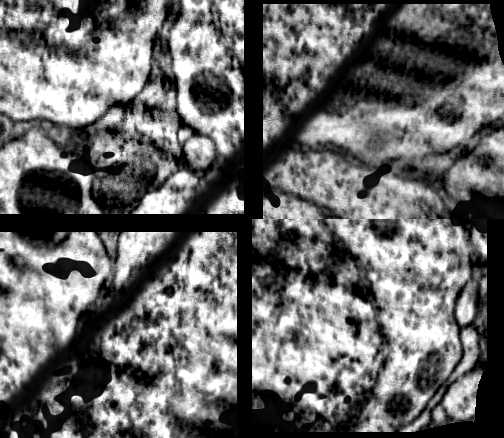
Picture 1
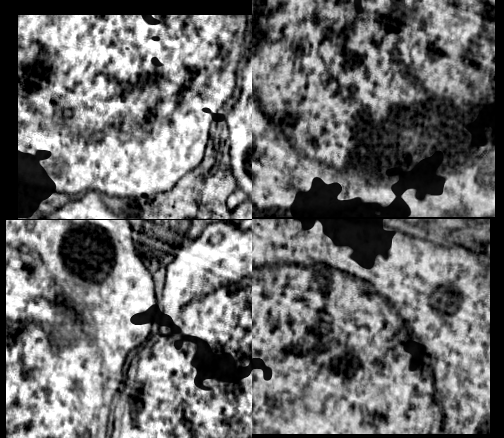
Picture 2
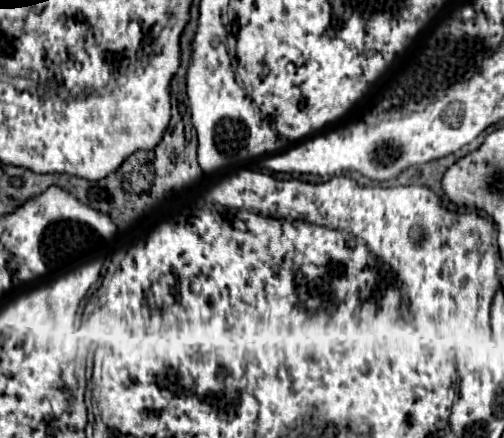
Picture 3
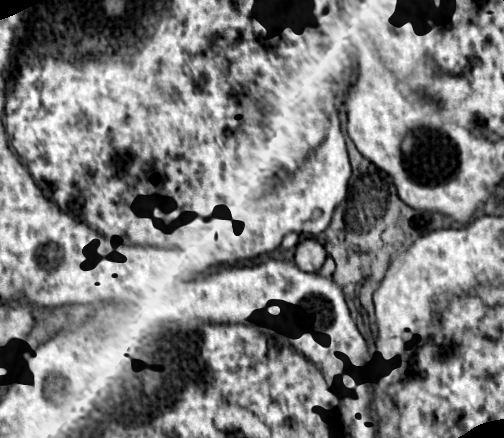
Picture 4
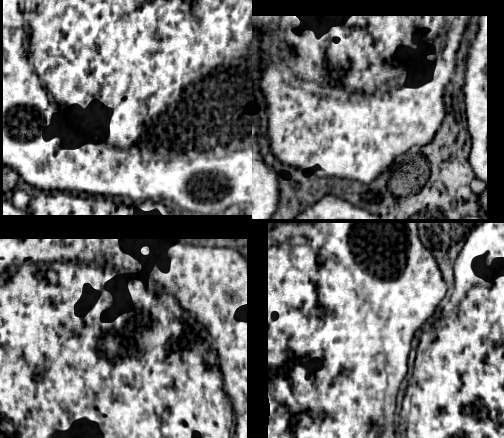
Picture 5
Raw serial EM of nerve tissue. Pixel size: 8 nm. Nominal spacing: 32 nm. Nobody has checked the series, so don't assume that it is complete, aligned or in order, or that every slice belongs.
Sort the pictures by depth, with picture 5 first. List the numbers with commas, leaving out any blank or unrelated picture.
5, 3, 1, 4, 2

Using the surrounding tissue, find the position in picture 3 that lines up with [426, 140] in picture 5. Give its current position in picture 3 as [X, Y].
[151, 138]

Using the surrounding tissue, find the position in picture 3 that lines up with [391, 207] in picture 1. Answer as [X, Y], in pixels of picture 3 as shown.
[399, 215]

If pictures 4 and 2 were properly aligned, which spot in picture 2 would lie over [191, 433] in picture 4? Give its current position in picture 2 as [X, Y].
[393, 74]

